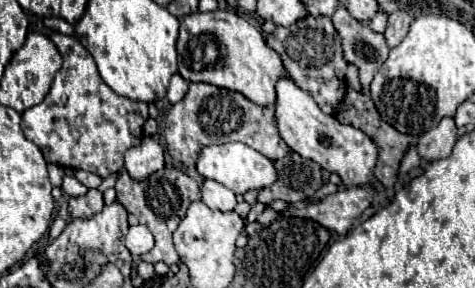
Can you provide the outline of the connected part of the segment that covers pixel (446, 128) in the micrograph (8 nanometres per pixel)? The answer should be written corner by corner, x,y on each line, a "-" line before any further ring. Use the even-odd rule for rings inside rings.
443,117
437,127
423,133
417,143
417,151
425,161
437,161
451,155
457,141
457,127
453,117

